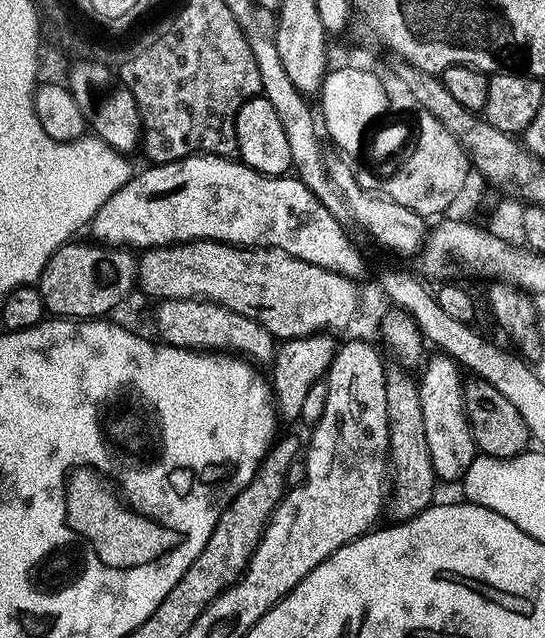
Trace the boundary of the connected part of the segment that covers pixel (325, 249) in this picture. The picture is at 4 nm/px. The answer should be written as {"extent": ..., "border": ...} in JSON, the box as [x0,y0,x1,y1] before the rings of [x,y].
{"extent":[87,153,365,279],"border":[[[213,153],[184,157],[182,161],[172,161],[166,165],[150,164],[148,168],[143,170],[142,173],[134,172],[130,176],[129,182],[123,187],[119,187],[119,191],[115,191],[111,195],[111,199],[107,199],[107,203],[103,203],[103,207],[99,207],[99,211],[95,211],[92,221],[87,226],[88,232],[93,232],[92,240],[94,242],[110,247],[128,247],[133,251],[144,251],[153,249],[156,245],[180,245],[183,241],[222,241],[225,245],[240,245],[254,249],[278,249],[295,259],[303,259],[307,263],[315,263],[315,267],[323,267],[327,271],[335,271],[344,277],[361,279],[361,276],[365,273],[365,257],[357,250],[356,243],[345,234],[346,226],[342,222],[337,221],[335,215],[312,194],[296,175],[269,177],[266,173],[255,171],[249,165],[241,164],[240,160],[217,157]]]}

